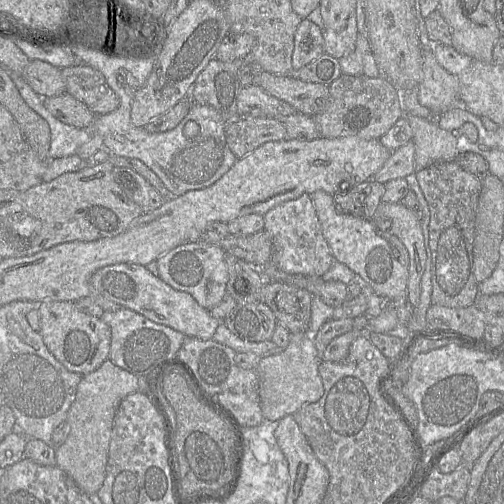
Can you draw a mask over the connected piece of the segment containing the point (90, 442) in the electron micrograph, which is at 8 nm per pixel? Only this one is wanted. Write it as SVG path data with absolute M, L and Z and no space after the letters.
M107 359L98 369L84 375L66 422L70 431L65 442L56 447L56 465L66 472L87 495L98 493L106 476L106 466L114 417L121 401L138 388L138 377Z

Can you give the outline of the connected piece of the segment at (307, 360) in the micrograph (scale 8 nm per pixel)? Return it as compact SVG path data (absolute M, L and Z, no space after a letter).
M309 333L291 334L287 348L279 354L263 357L256 370L260 381L260 405L265 420L279 421L287 415L294 415L303 405L319 401L324 394L319 374L321 359Z

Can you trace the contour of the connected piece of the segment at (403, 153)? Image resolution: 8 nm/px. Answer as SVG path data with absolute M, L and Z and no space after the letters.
M412 140L392 152L382 168L371 178L385 184L390 180L405 178L415 172L415 146Z

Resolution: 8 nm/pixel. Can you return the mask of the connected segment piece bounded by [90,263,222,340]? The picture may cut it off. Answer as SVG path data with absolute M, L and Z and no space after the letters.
M122 263L103 267L92 275L90 285L106 299L187 337L213 339L217 327L222 322L215 319L209 310L201 307L190 294L175 290L139 264Z

